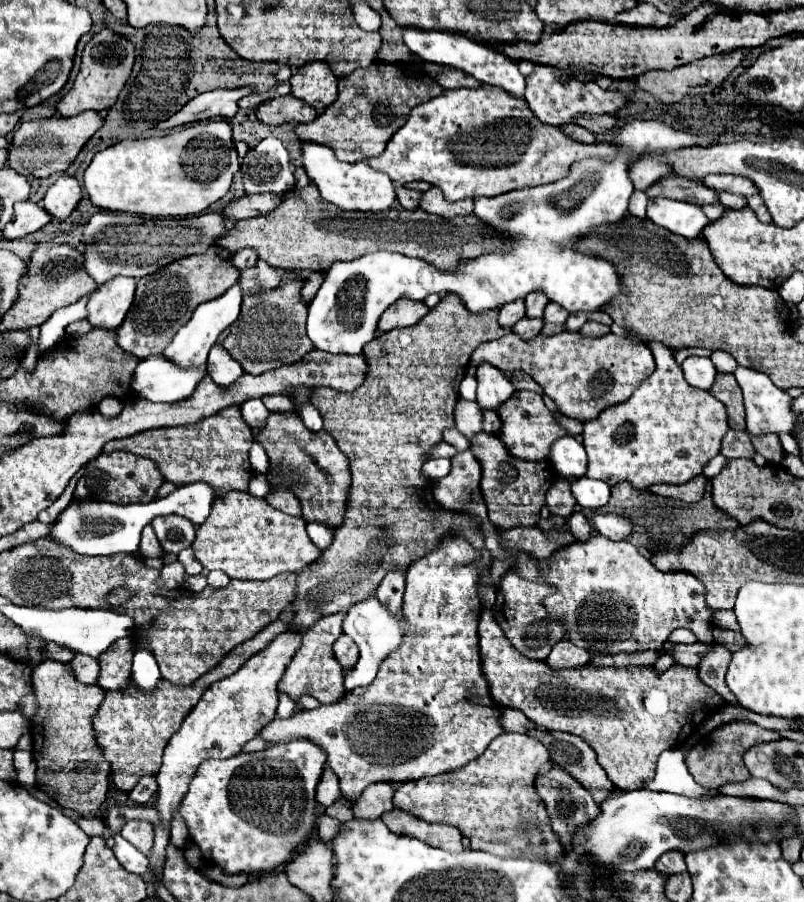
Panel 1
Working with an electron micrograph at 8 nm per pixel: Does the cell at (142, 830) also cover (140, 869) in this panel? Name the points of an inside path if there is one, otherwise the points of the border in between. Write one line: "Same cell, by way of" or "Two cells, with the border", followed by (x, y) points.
Two cells, with the border (120, 833), (121, 837), (129, 841), (133, 847), (136, 847), (141, 853), (148, 856)

